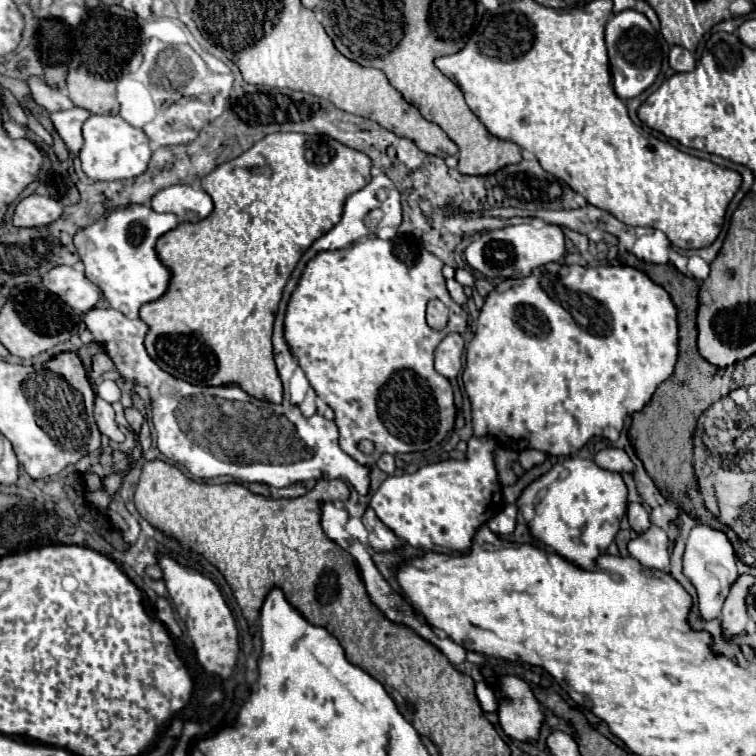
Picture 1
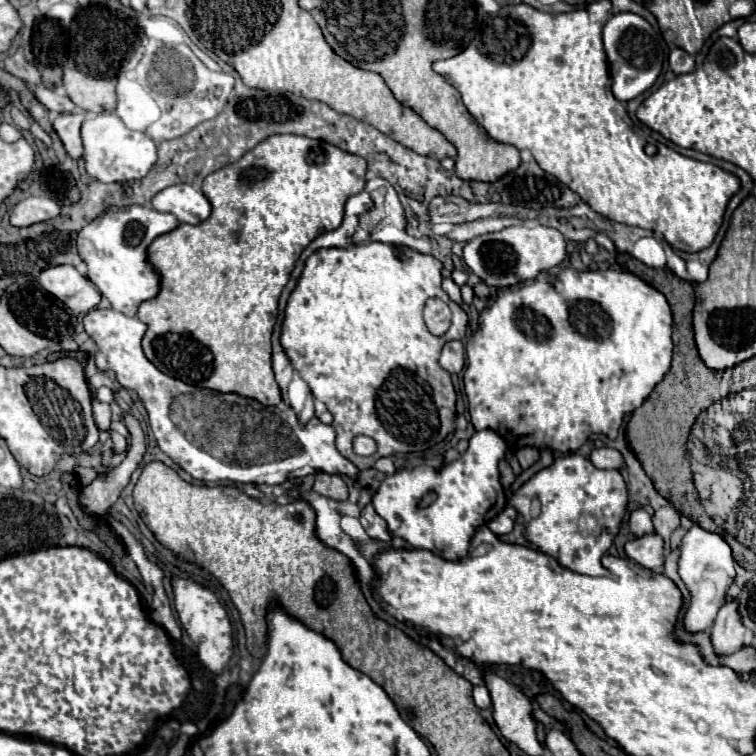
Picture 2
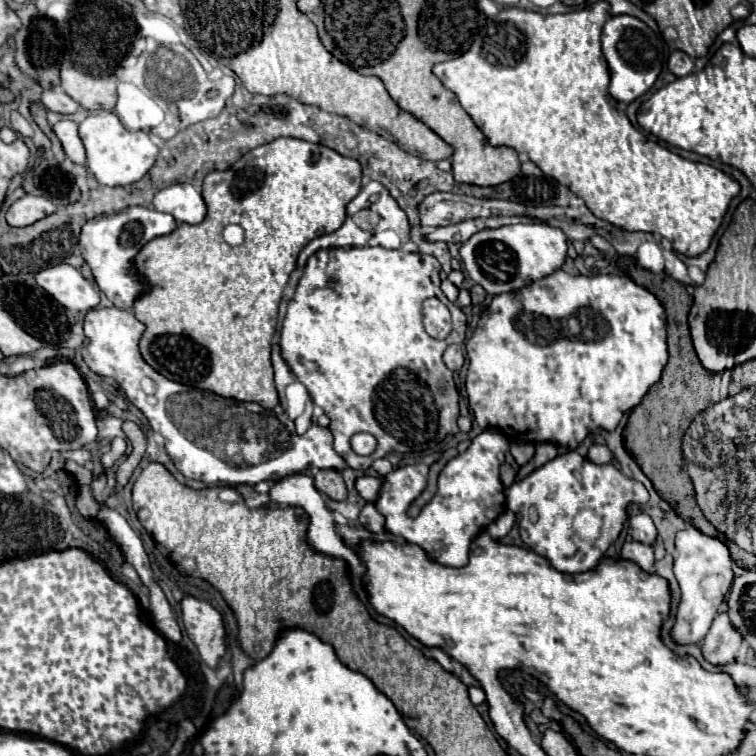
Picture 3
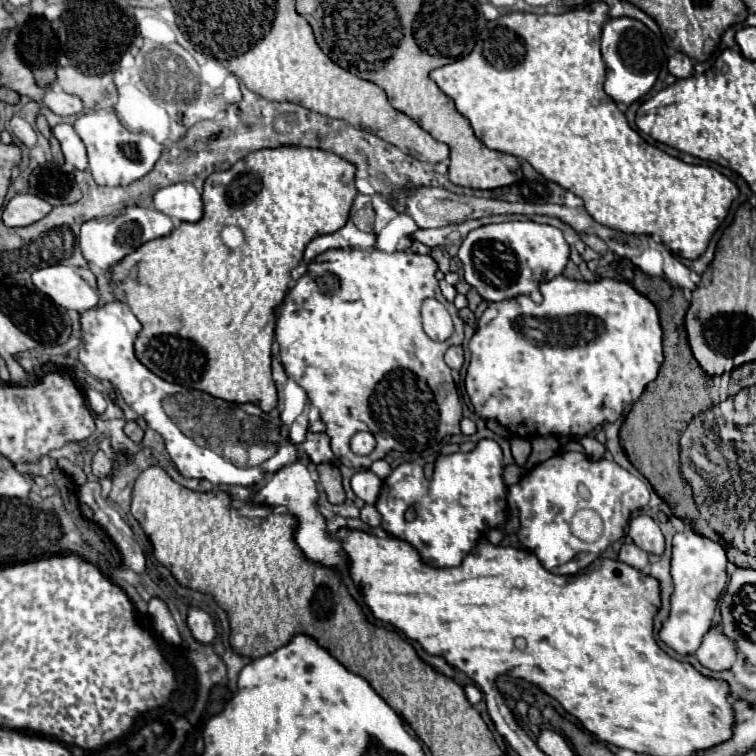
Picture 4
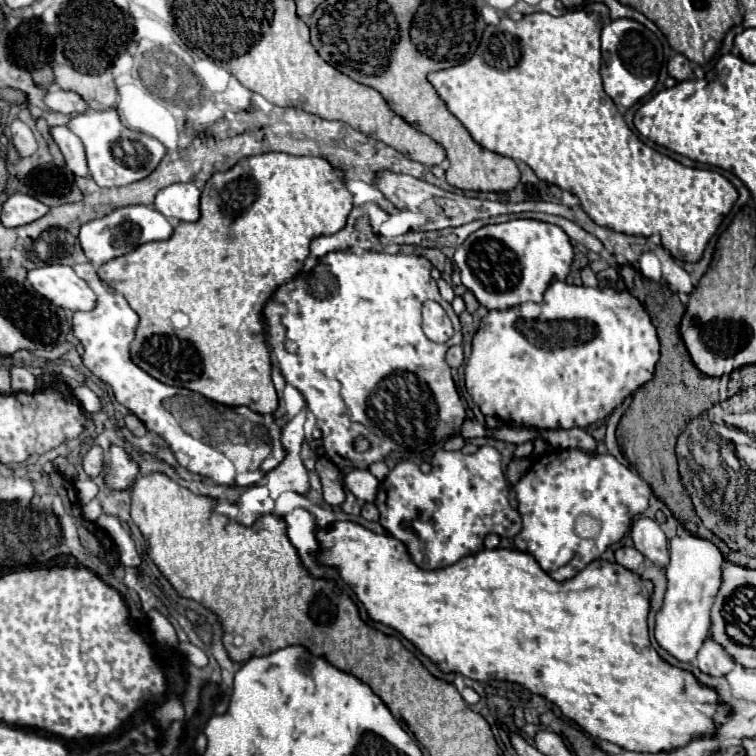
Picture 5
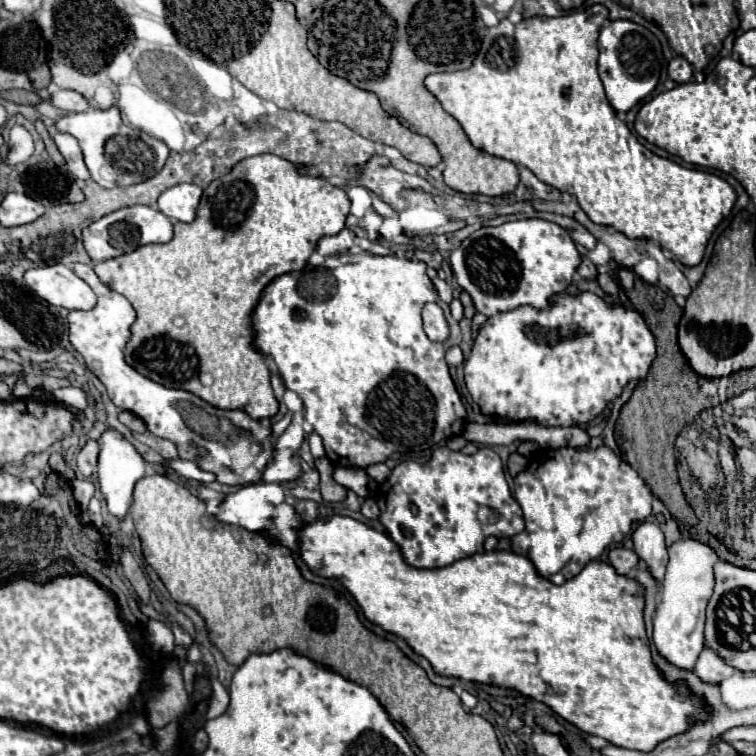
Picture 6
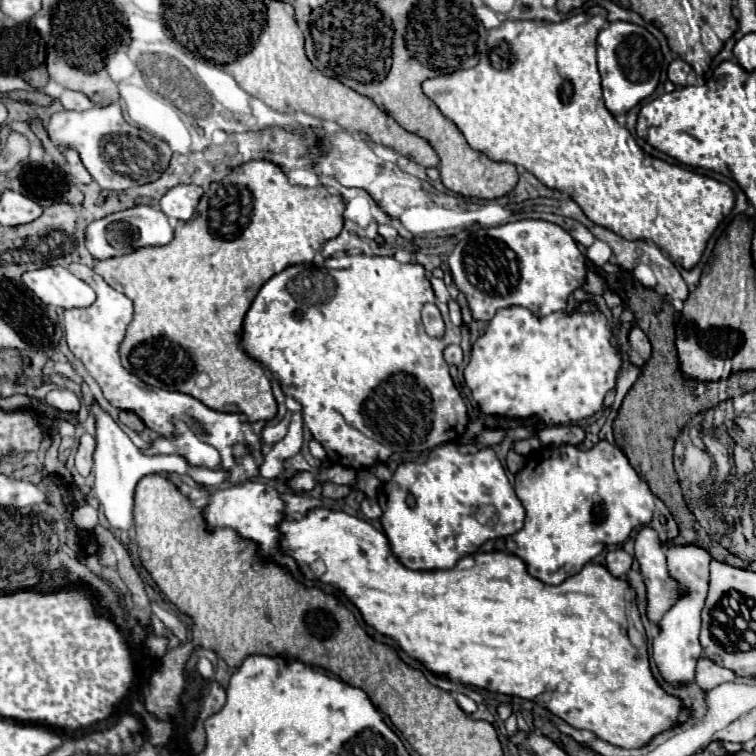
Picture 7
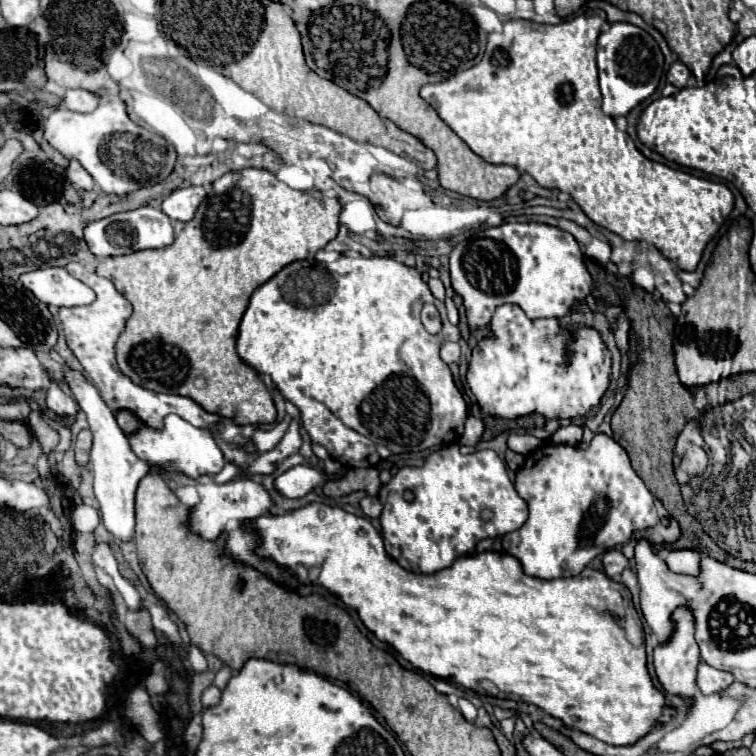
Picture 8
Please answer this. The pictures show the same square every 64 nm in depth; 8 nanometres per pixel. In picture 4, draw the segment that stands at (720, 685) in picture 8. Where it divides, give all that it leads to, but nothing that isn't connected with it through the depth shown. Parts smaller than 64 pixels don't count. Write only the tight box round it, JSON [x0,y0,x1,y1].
[696,626,745,672]

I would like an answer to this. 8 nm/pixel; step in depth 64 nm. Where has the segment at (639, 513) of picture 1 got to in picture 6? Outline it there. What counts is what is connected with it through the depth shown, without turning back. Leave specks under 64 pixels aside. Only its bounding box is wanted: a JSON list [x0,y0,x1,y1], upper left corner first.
[632,522,669,582]

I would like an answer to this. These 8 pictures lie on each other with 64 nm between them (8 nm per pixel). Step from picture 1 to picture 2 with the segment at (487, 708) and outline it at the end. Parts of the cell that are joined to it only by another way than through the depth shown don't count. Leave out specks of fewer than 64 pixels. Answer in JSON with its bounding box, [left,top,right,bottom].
[472,686,490,708]

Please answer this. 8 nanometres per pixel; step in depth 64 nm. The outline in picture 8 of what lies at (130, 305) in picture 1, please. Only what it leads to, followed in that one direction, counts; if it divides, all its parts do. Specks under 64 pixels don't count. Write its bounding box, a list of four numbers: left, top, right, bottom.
[84,206,174,258]

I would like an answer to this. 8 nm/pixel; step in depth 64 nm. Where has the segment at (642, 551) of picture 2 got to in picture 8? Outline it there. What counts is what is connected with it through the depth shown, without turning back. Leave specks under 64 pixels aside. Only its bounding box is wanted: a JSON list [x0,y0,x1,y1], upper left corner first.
[602,550,628,578]

